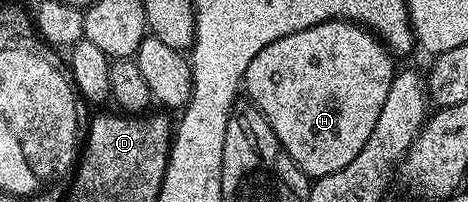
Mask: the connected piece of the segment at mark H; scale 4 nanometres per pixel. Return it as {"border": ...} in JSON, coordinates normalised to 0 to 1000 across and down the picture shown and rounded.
{"border":[[[709,89],[703,109],[673,119],[665,139],[647,139],[639,158],[622,158],[622,178],[605,178],[579,218],[571,218],[571,238],[562,238],[562,257],[553,257],[553,277],[545,277],[545,297],[536,297],[536,317],[528,317],[528,356],[519,391],[519,465],[566,579],[571,614],[579,614],[596,713],[605,713],[605,733],[618,757],[622,792],[630,792],[635,827],[650,861],[660,866],[662,886],[675,891],[690,871],[707,871],[707,851],[724,851],[724,832],[741,832],[741,812],[750,812],[750,792],[759,792],[759,772],[767,772],[767,752],[776,752],[776,713],[784,713],[793,653],[801,653],[801,594],[810,594],[810,554],[818,554],[818,495],[827,495],[827,475],[835,455],[844,361],[840,302],[844,287],[831,233],[795,149],[786,149],[765,109],[748,109],[735,89]]]}

